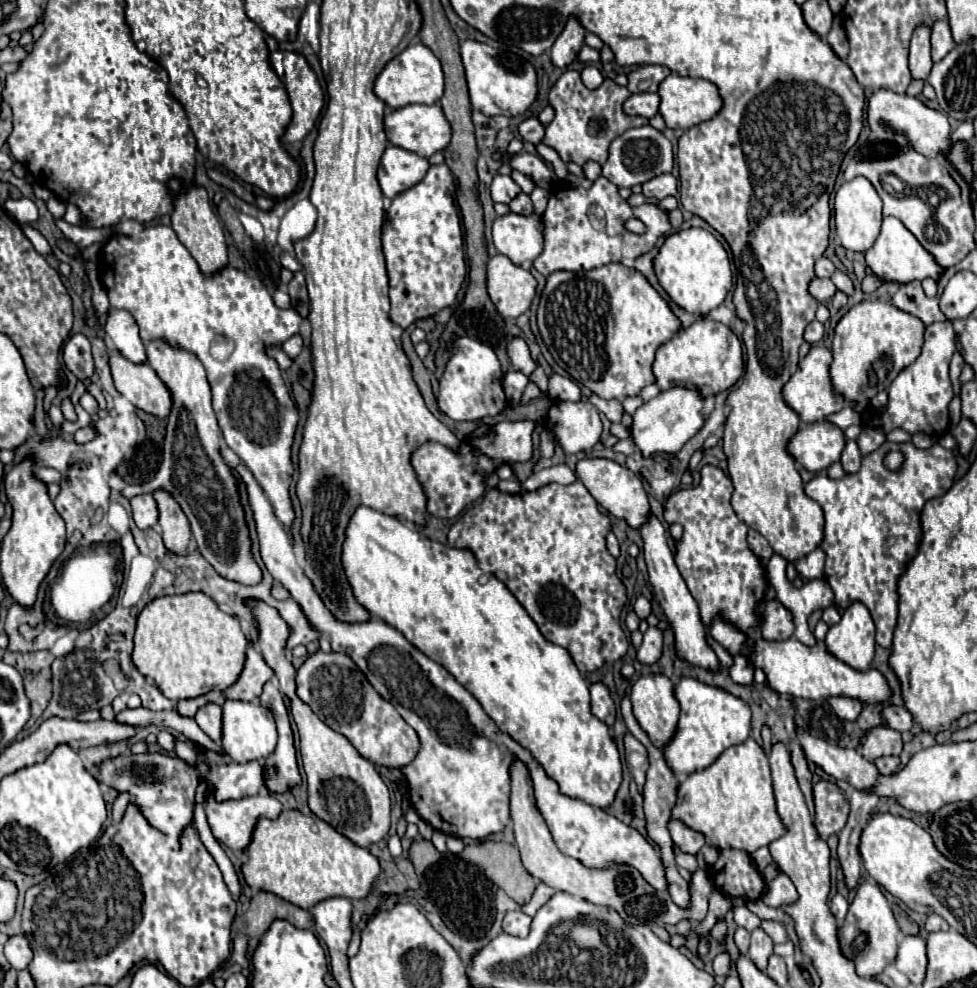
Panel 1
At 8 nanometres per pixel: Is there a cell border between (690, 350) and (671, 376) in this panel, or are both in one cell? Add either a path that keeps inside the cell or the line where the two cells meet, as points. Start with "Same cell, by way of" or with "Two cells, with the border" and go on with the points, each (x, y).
Same cell, by way of (670, 372)

